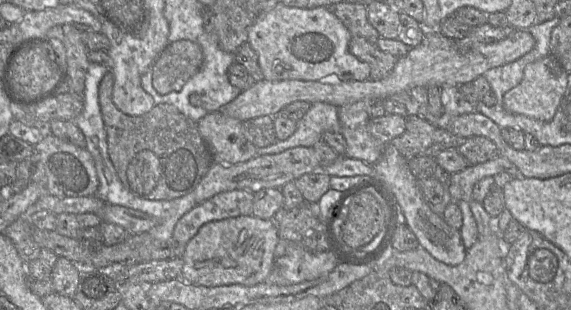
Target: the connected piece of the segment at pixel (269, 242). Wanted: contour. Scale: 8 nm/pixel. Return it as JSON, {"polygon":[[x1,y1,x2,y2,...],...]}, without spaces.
{"polygon":[[249,215,207,222,184,249,180,278,205,287,229,284,252,286,265,282,275,261,274,250,279,239,277,225,272,219]]}

